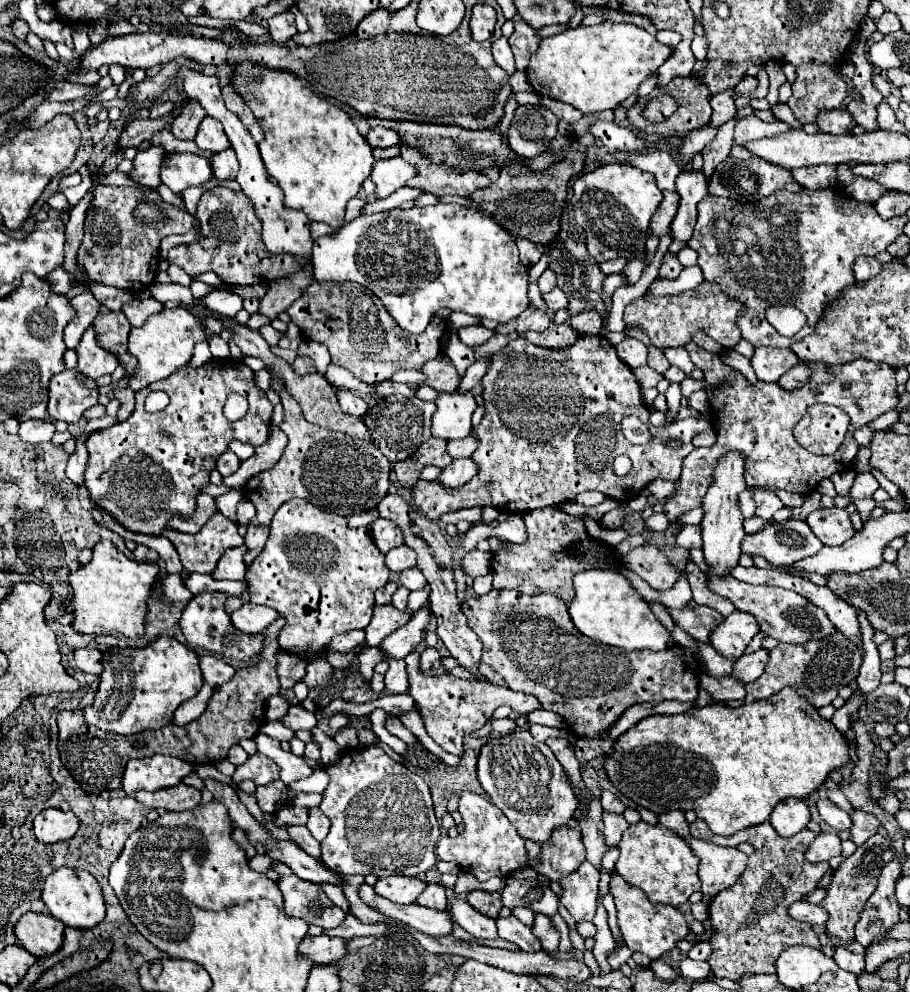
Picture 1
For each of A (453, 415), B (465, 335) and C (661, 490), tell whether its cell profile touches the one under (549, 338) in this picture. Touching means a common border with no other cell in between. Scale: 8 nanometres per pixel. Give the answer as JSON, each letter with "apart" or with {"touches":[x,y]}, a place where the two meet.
{"A":"apart","B":"apart","C":"apart"}

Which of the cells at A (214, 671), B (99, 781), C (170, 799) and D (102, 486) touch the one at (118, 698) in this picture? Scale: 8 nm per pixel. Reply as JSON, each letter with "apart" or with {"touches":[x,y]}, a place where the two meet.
{"A":{"touches":[201,670]},"B":{"touches":[96,726]},"C":"apart","D":"apart"}

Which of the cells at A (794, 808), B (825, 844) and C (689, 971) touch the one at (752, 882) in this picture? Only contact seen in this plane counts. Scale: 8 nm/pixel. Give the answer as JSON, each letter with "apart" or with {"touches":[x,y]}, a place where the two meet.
{"A":{"touches":[783,836]},"B":{"touches":[806,851]},"C":{"touches":[711,967]}}

